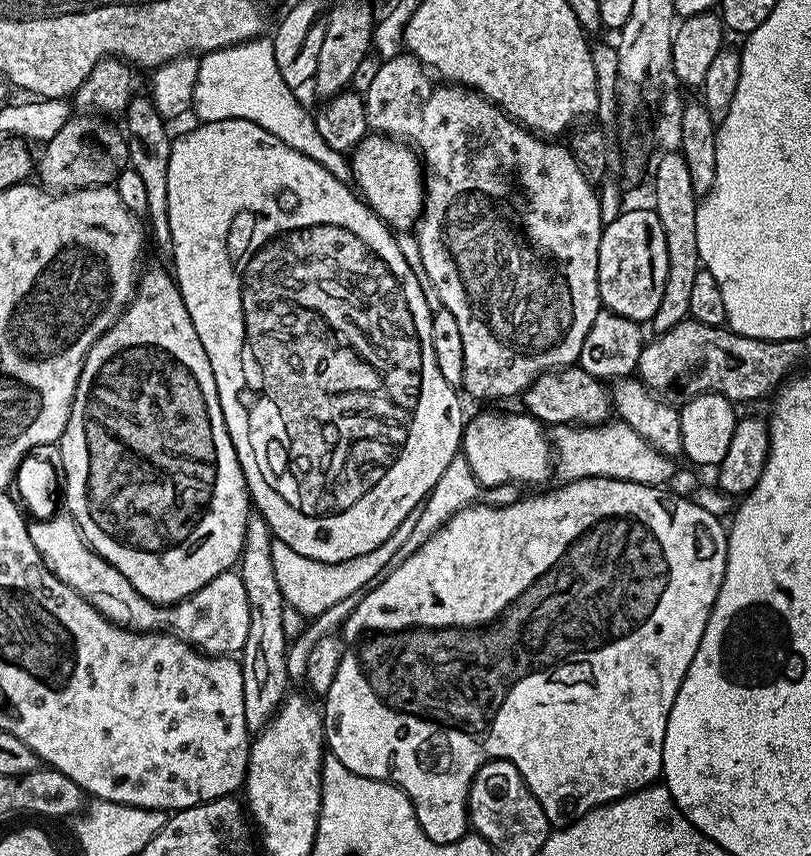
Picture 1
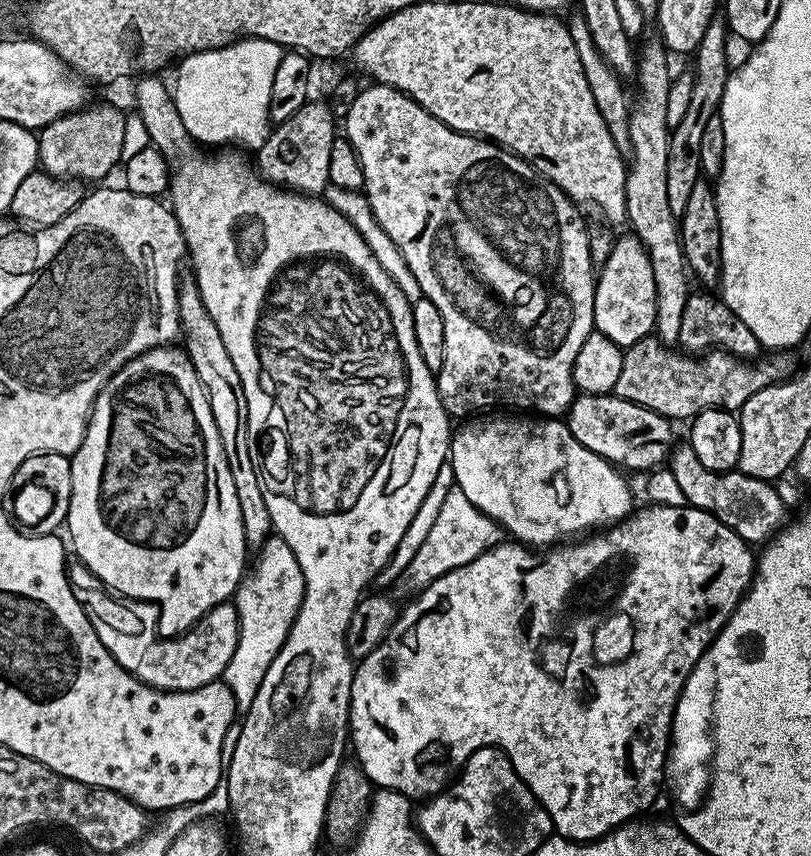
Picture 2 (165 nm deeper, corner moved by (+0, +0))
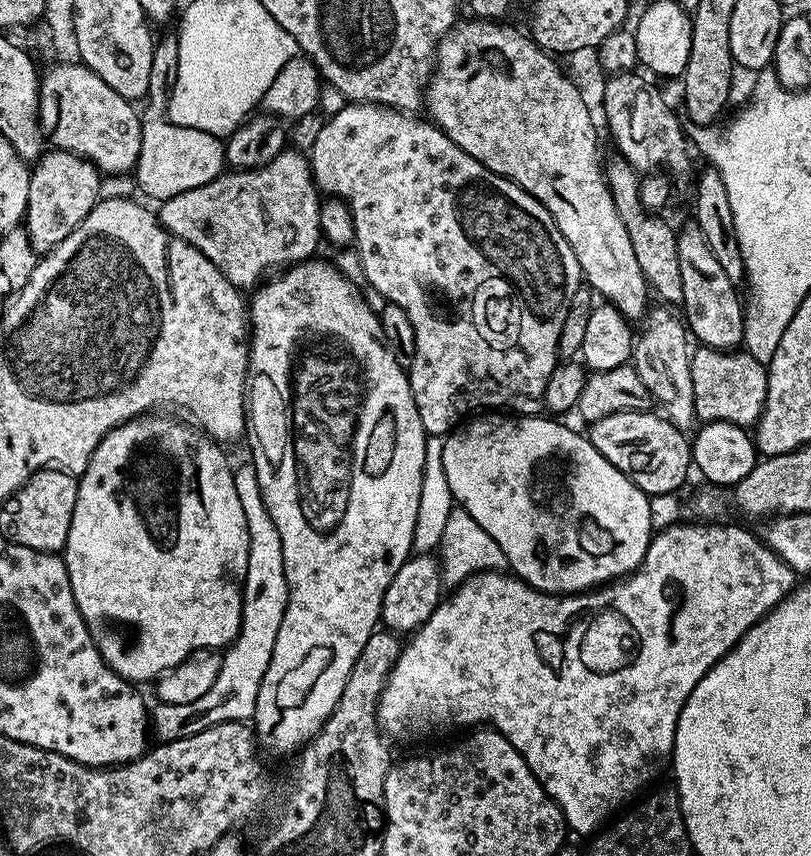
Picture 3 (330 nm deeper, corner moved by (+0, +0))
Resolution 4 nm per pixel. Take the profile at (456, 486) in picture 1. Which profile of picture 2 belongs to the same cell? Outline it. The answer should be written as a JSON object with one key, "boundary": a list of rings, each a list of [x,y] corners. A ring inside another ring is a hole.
{"boundary":[[[453,486],[450,494],[446,494],[442,502],[438,519],[434,522],[430,535],[422,542],[418,554],[414,554],[410,566],[406,566],[403,576],[396,579],[395,595],[411,598],[426,586],[430,586],[430,582],[442,578],[442,574],[450,574],[450,570],[458,570],[466,566],[466,562],[474,562],[478,554],[505,543],[505,540],[506,533],[499,522],[475,508],[466,498],[466,494],[462,494],[460,488]]]}

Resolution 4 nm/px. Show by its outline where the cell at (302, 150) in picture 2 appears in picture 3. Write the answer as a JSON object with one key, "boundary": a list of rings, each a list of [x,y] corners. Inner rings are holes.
{"boundary":[[[285,150],[260,168],[228,170],[206,182],[206,186],[174,194],[174,198],[159,205],[158,219],[170,234],[206,254],[206,258],[210,258],[210,262],[214,262],[214,266],[218,266],[220,273],[236,288],[252,290],[269,274],[291,268],[317,255],[316,247],[322,243],[319,222],[321,201],[309,157],[303,151]]]}

